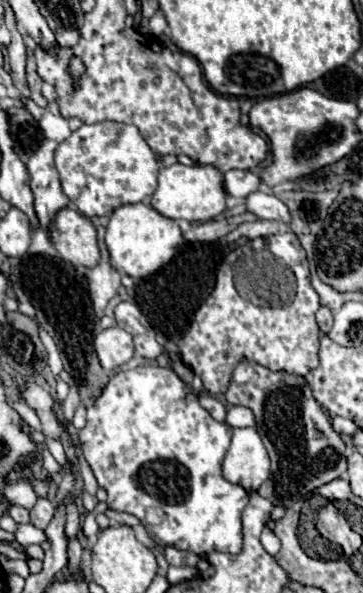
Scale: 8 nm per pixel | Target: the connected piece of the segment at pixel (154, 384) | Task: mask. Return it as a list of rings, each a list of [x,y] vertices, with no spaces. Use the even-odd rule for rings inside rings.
[[[137,366],[115,374],[103,388],[101,396],[87,408],[87,424],[79,430],[79,448],[89,462],[99,488],[107,492],[107,508],[129,512],[141,520],[155,542],[177,550],[191,550],[197,556],[211,552],[241,552],[241,512],[249,502],[245,488],[235,486],[221,476],[221,460],[231,444],[231,426],[215,420],[197,400],[197,392],[189,388],[171,368]],[[165,502],[167,508],[159,516],[149,518],[147,512]]]

